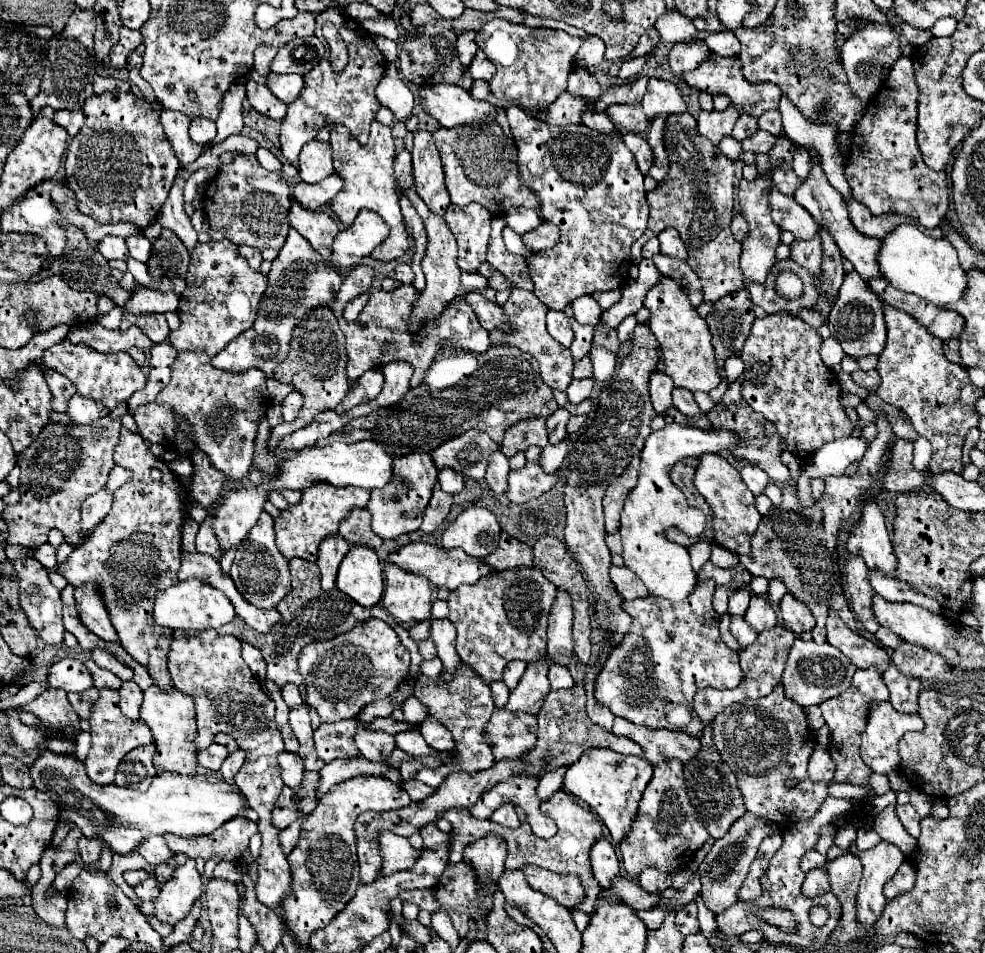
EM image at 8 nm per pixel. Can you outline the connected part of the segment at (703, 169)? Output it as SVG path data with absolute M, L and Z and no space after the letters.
M690 112L672 114L666 120L664 148L670 158L670 172L668 172L666 180L656 186L656 190L646 194L648 204L650 204L648 228L646 228L644 236L632 244L632 262L638 264L640 250L652 236L658 236L664 228L674 228L674 230L678 230L682 242L688 246L688 264L702 282L704 302L716 302L716 298L722 298L724 294L730 294L732 290L738 290L744 286L744 282L742 282L744 274L738 266L742 244L738 244L730 232L730 220L734 216L734 212L732 212L732 206L734 206L734 162L730 158L726 158L716 144L708 142L708 138L698 134L696 120L690 116Z

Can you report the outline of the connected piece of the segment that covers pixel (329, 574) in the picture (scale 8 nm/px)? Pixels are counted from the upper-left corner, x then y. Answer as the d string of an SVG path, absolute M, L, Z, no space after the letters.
M336 534L336 536L328 536L320 542L318 548L318 566L320 566L320 574L322 574L322 586L324 590L332 590L336 588L336 574L338 574L338 566L342 562L342 558L346 556L346 552L350 550L348 542Z

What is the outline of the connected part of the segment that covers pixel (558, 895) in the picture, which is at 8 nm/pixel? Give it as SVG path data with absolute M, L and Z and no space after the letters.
M524 866L522 872L534 890L554 898L558 904L562 904L568 910L576 908L586 898L582 880L576 874L546 872L538 866Z

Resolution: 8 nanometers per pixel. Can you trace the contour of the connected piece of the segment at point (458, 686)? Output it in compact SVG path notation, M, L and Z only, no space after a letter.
M460 664L458 670L456 670L456 678L452 682L444 682L442 678L438 678L436 686L432 686L432 678L420 674L416 678L416 686L414 686L414 696L430 710L430 714L442 724L446 726L454 740L456 740L456 760L452 764L444 764L436 770L420 770L420 774L416 774L416 778L432 788L438 788L446 774L452 774L452 772L468 772L468 774L474 774L474 772L480 772L480 770L488 770L492 764L494 764L494 758L492 758L492 750L490 746L484 742L484 726L488 722L488 718L492 716L494 712L494 702L492 702L492 696L490 696L490 688L484 684L484 680L476 678L476 674L472 674L472 670L468 670L468 666Z

